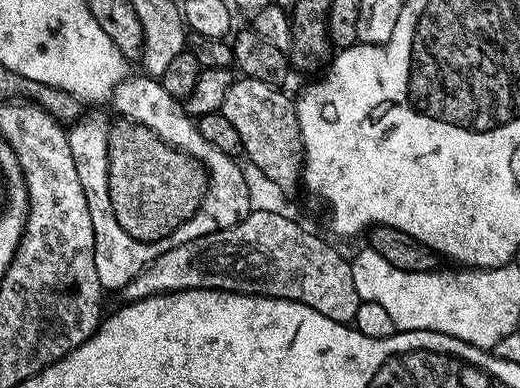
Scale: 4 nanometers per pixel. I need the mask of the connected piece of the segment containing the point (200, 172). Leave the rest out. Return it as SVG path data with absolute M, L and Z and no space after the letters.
M125 118L109 129L107 191L115 218L137 240L161 239L192 218L203 202L209 174L193 156L173 148L146 124Z

